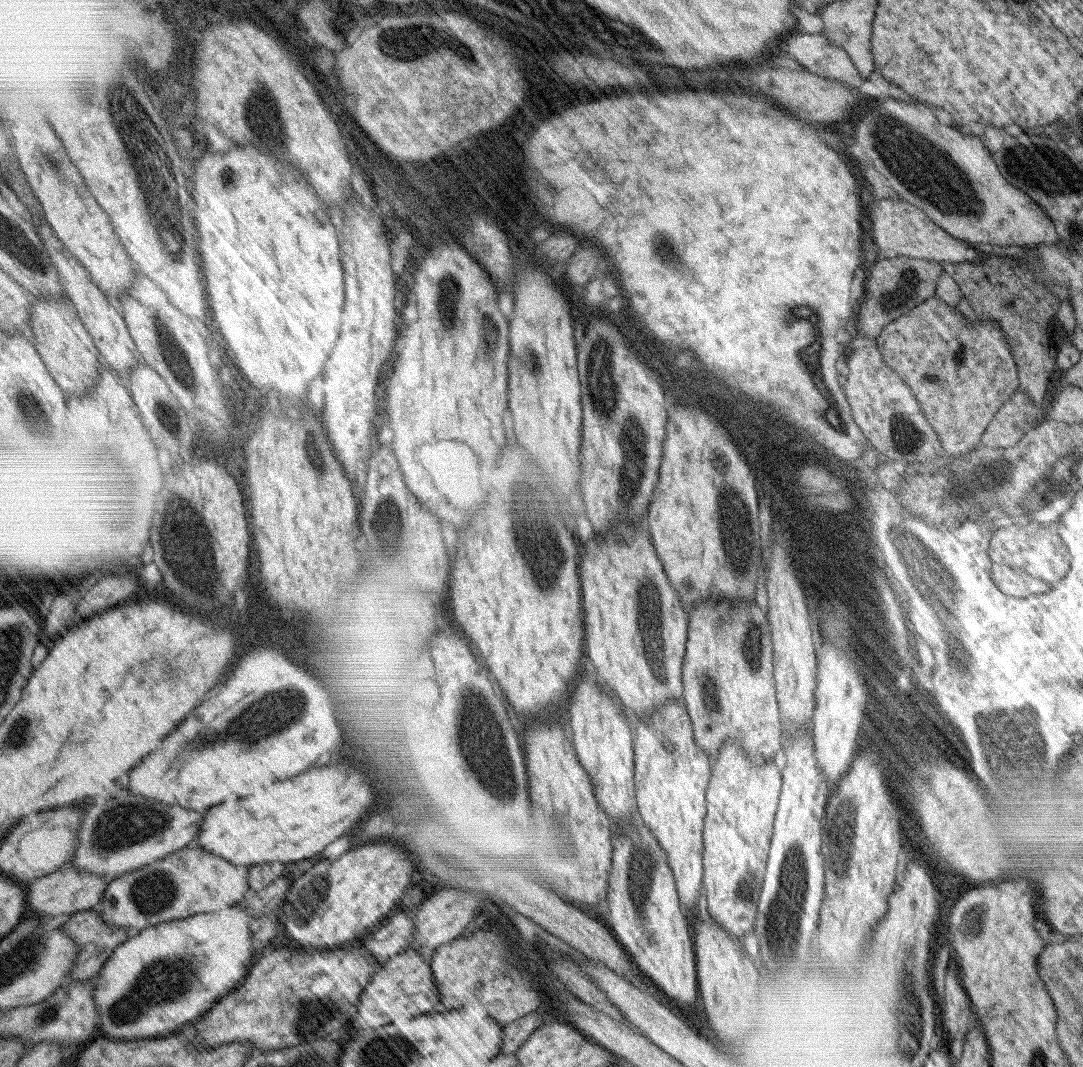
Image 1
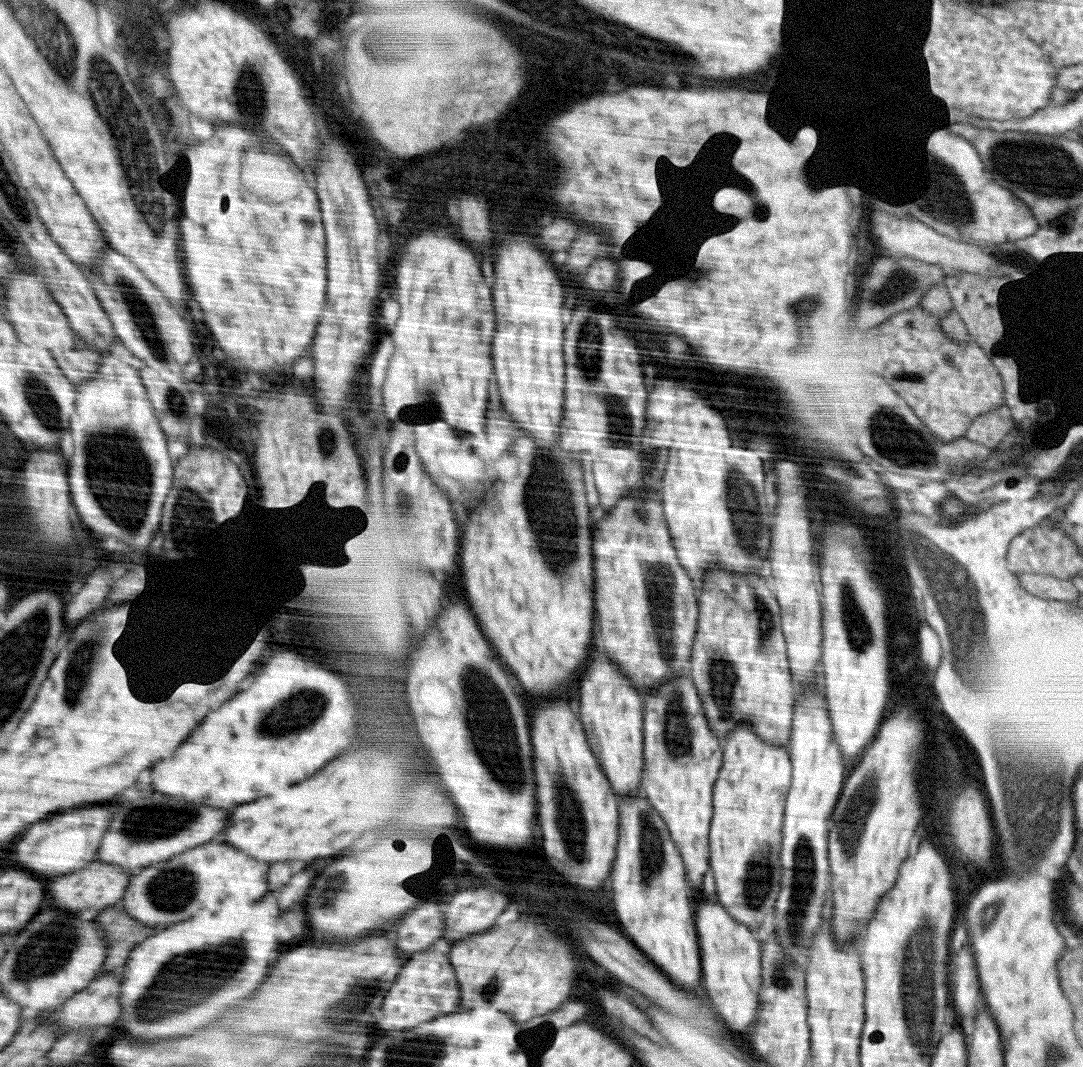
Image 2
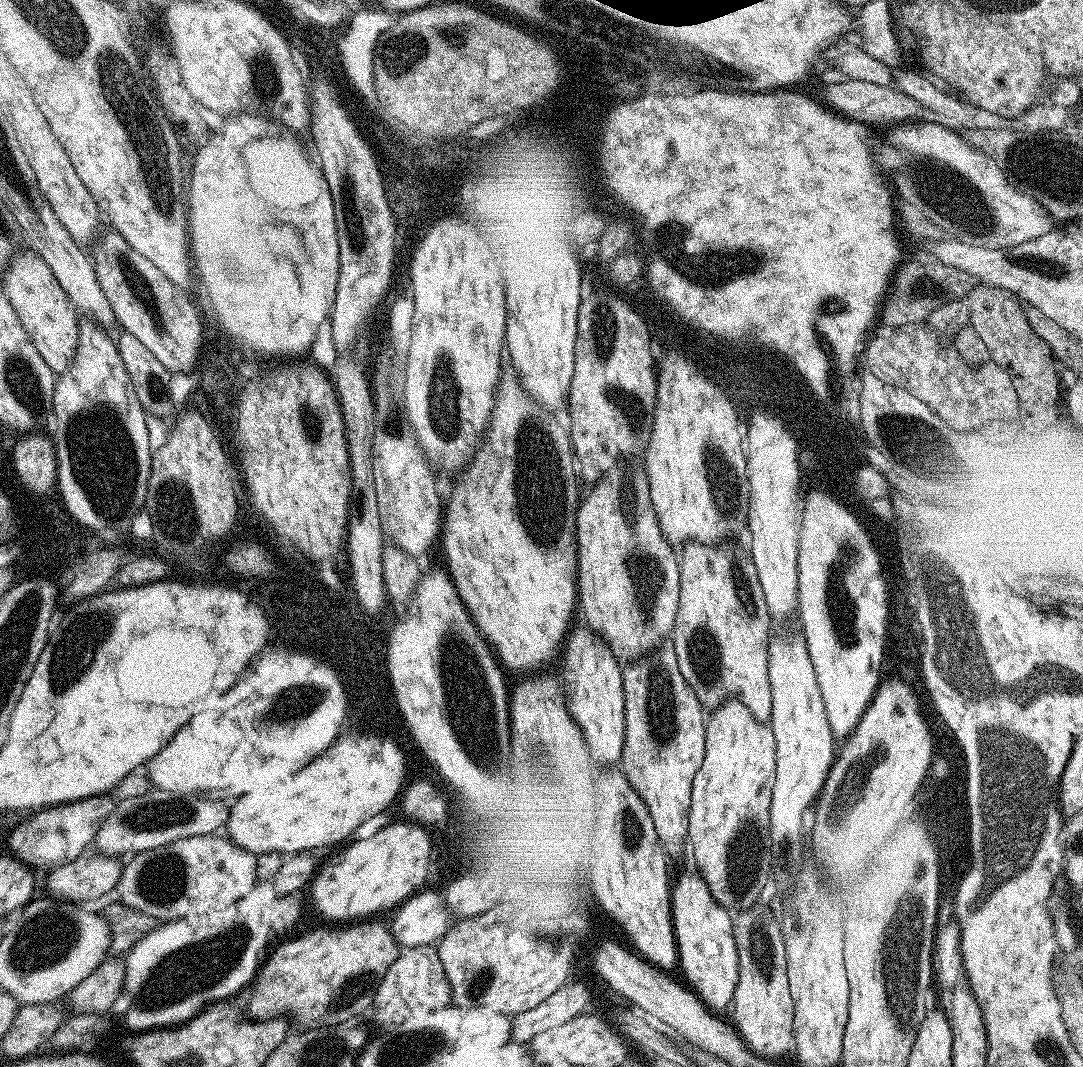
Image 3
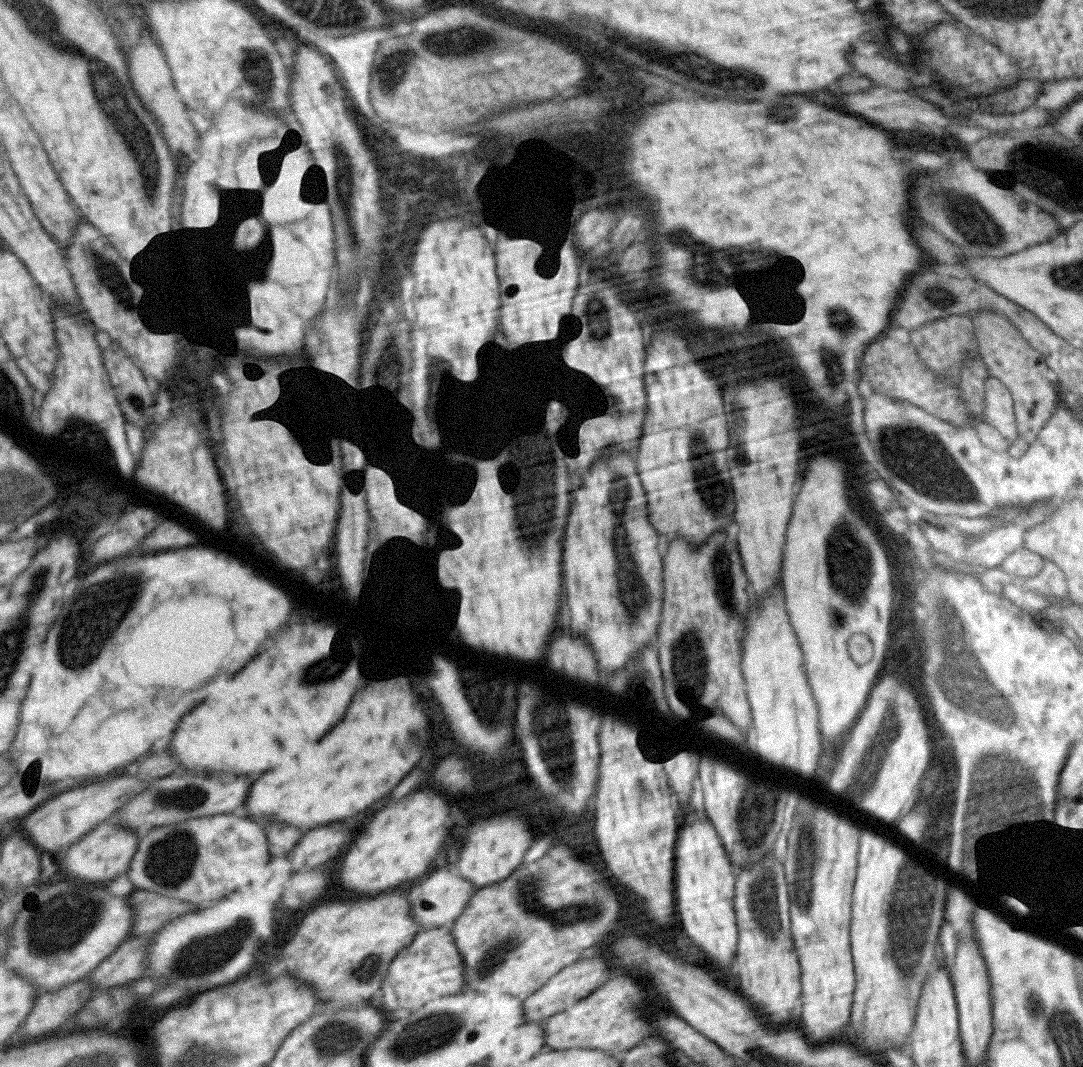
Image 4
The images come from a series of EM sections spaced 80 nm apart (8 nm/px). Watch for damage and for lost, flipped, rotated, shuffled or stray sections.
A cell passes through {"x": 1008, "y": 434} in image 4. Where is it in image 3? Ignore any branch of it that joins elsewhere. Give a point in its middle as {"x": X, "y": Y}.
{"x": 912, "y": 358}

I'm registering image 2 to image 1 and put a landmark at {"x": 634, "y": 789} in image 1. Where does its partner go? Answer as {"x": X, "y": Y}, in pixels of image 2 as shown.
{"x": 648, "y": 792}

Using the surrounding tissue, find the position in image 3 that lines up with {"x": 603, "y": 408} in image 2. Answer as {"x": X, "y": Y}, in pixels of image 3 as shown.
{"x": 617, "y": 411}

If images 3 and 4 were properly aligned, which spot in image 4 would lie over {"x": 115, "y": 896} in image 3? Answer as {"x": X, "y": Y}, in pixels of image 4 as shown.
{"x": 120, "y": 885}

